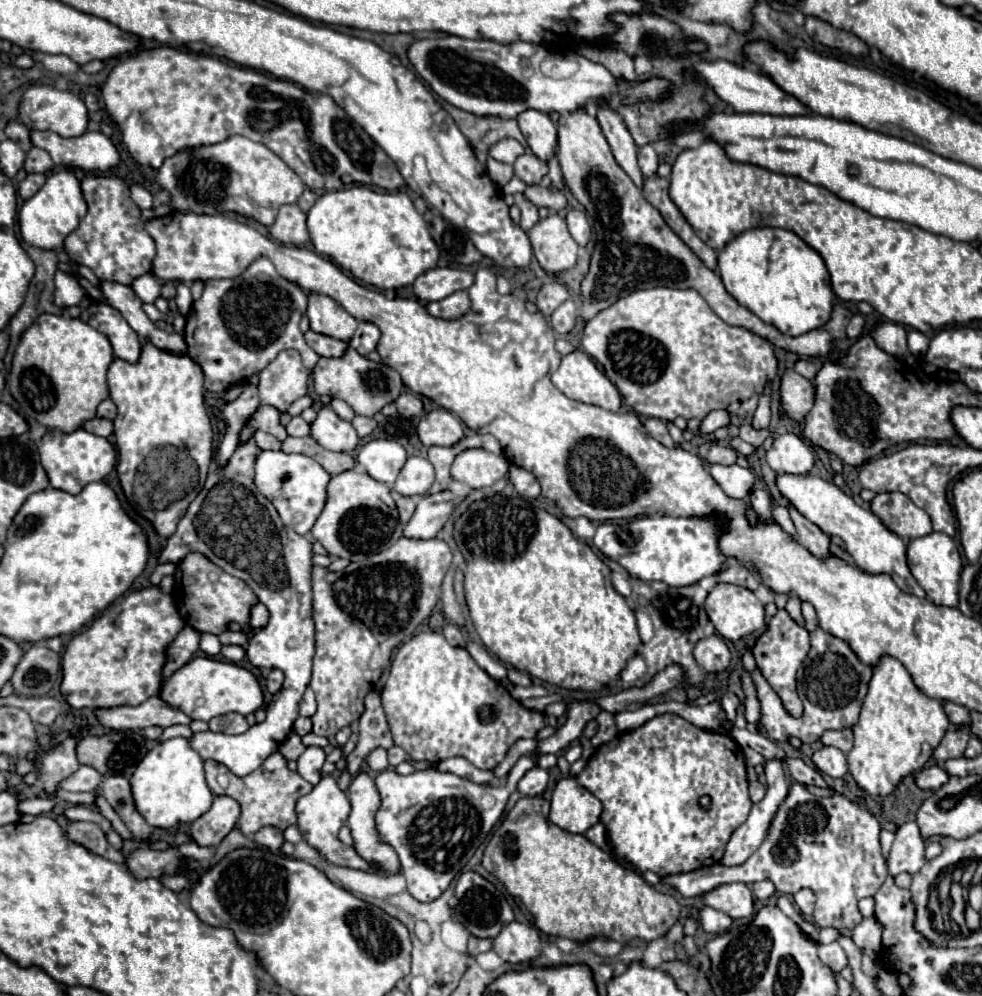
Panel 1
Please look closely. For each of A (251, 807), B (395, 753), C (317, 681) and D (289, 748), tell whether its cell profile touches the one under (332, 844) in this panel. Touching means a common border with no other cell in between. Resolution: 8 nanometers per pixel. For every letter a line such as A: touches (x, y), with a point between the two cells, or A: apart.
A: touches (296, 802)
B: apart
C: apart
D: apart

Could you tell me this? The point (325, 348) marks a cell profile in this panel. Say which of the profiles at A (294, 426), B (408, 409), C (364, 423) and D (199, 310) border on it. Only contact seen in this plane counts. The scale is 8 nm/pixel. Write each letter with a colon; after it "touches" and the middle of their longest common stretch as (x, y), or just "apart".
A: apart
B: apart
C: apart
D: touches (310, 346)

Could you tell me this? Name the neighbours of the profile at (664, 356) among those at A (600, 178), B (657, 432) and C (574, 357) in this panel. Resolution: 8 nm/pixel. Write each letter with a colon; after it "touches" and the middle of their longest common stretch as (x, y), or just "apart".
A: touches (700, 295)
B: touches (655, 418)
C: touches (604, 373)

